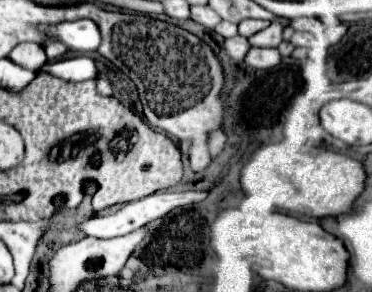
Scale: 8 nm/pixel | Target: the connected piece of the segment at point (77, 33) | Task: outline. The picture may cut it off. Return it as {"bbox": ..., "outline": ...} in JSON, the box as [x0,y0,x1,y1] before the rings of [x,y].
{"bbox":[41,18,101,52],"outline":[[[87,18],[77,20],[77,22],[57,24],[53,28],[41,28],[41,32],[49,34],[49,36],[57,36],[73,52],[95,52],[101,44],[99,26],[93,20],[87,20]]]}

